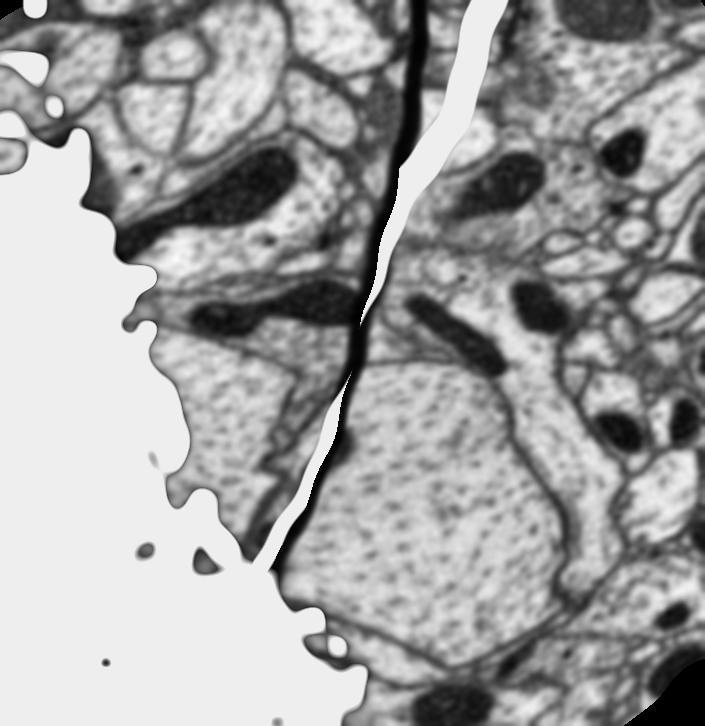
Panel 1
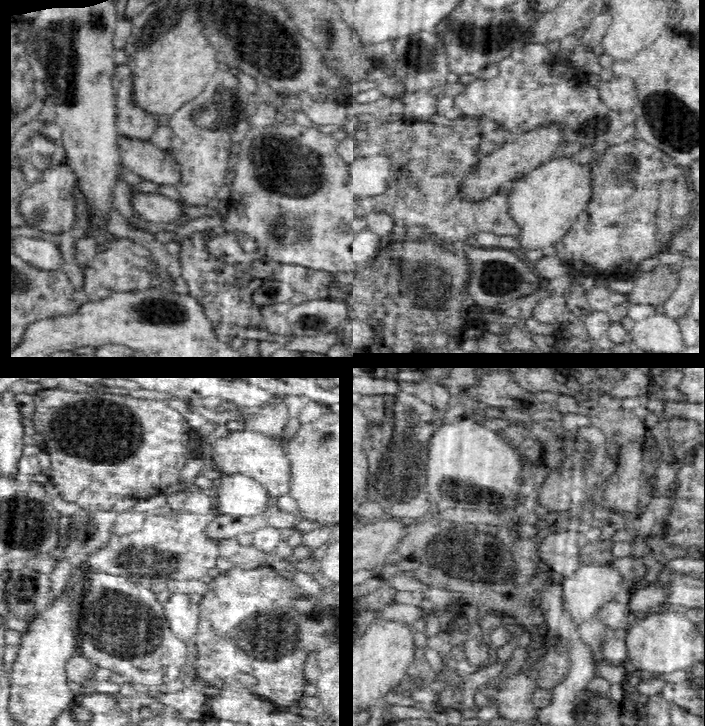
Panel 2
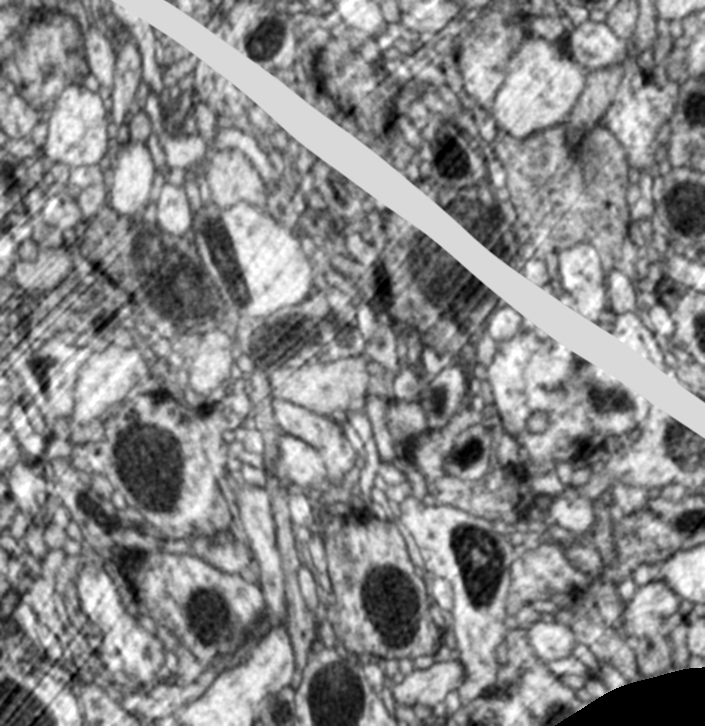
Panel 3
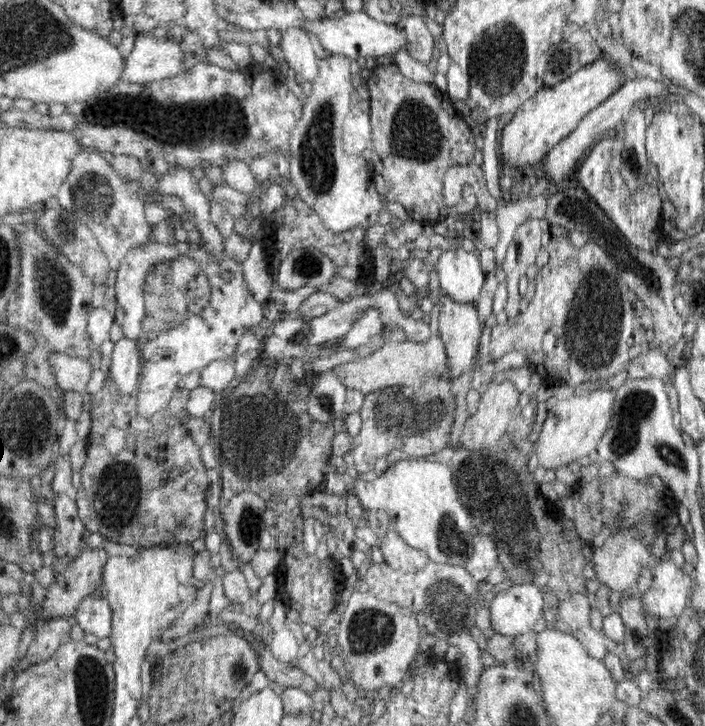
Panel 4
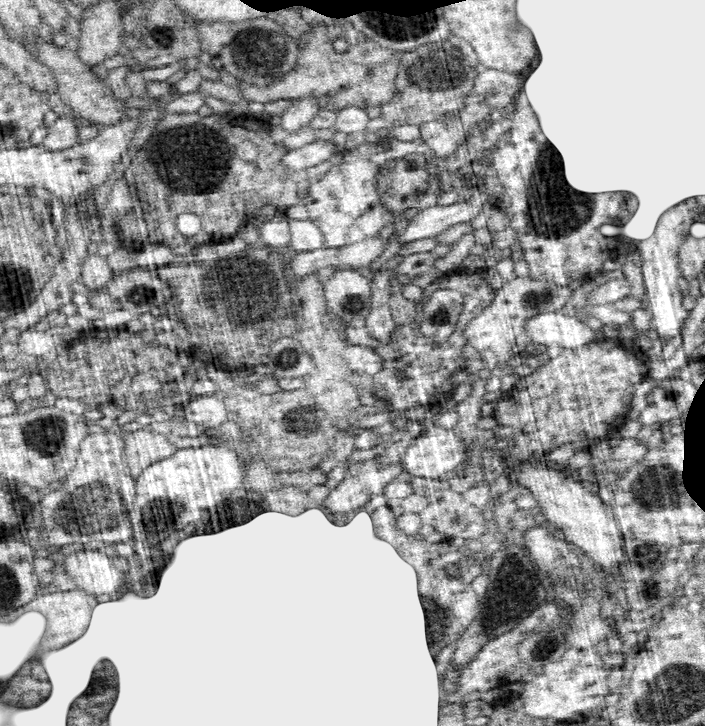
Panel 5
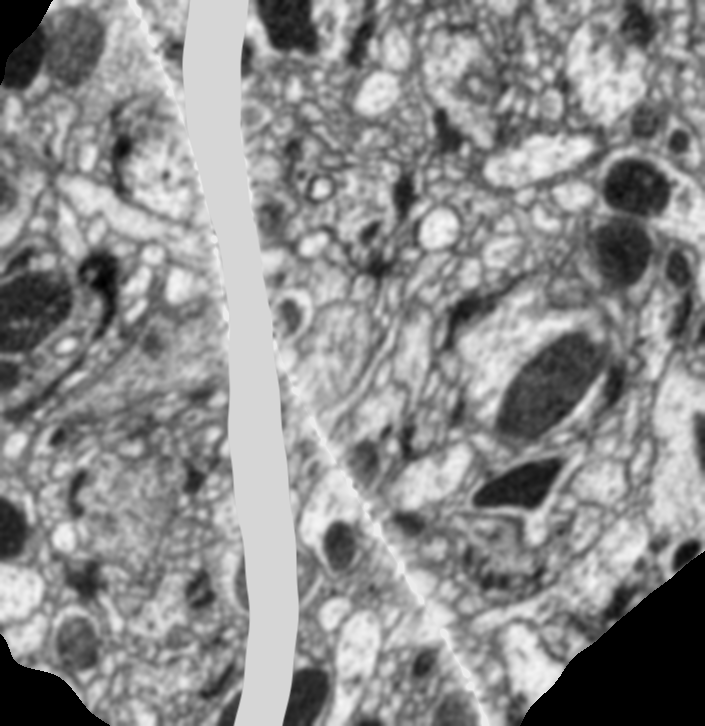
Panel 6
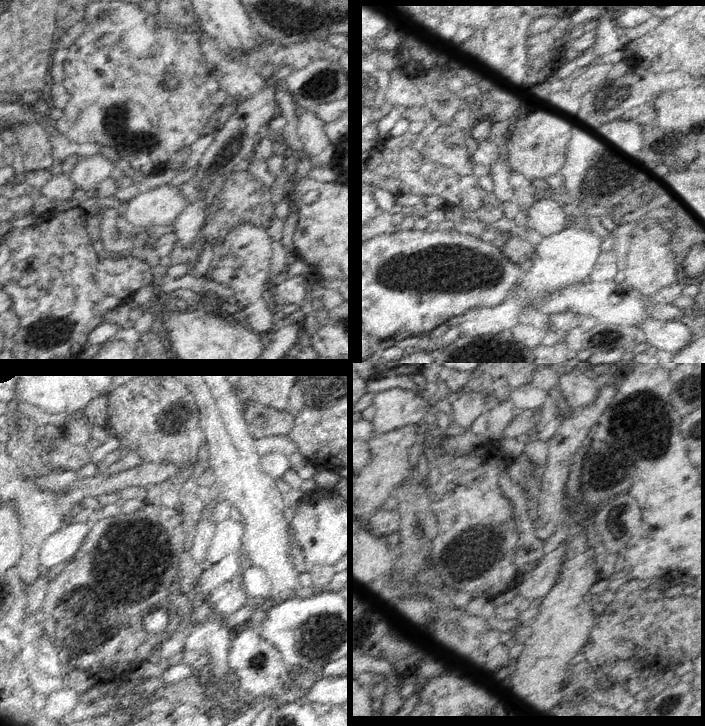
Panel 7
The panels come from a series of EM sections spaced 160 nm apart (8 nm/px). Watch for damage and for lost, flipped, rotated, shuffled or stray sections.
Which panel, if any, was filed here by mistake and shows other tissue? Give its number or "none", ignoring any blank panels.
1

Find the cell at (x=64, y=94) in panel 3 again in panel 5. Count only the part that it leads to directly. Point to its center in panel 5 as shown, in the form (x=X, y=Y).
(x=52, y=623)

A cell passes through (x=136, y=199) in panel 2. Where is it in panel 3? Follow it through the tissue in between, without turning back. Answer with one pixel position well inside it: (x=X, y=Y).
(x=572, y=511)

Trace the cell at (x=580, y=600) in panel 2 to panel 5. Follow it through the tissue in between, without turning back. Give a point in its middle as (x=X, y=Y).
(x=92, y=571)

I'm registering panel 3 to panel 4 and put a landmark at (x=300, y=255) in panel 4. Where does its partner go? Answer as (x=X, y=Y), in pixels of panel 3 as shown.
(x=466, y=470)

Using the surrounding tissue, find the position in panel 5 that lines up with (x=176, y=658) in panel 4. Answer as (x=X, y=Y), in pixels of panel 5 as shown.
(x=28, y=221)

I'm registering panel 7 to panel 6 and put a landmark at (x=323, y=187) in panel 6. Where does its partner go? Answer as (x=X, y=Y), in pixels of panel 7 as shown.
(x=51, y=257)

